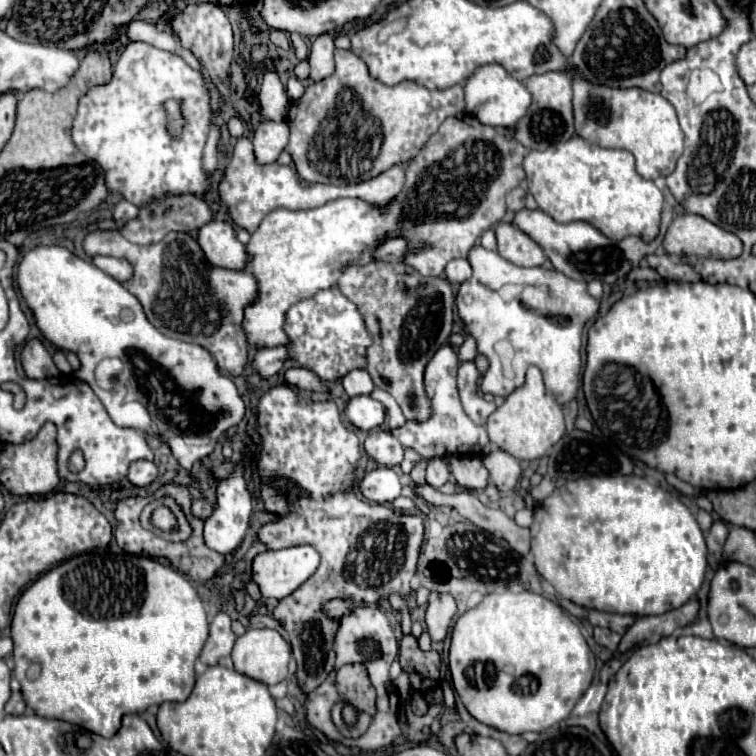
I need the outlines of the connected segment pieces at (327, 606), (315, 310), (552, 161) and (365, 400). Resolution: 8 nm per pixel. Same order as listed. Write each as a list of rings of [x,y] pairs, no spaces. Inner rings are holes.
[[[329,600],[329,602],[323,604],[323,612],[325,612],[329,618],[337,620],[337,618],[341,618],[341,614],[347,614],[347,612],[349,612],[349,606],[347,606],[345,600]]]
[[[337,286],[319,290],[315,296],[293,304],[287,310],[285,334],[289,338],[287,350],[301,368],[309,368],[323,382],[345,378],[351,370],[367,368],[367,348],[373,338],[357,310],[357,306],[341,294]]]
[[[573,136],[571,140],[557,142],[545,150],[531,150],[523,160],[523,168],[527,172],[527,188],[535,196],[537,206],[557,222],[589,222],[613,242],[619,242],[629,234],[643,238],[643,242],[653,242],[653,238],[659,234],[663,194],[651,180],[643,180],[637,174],[635,158],[627,150],[607,150],[579,136]]]
[[[353,396],[347,402],[345,416],[347,416],[347,420],[353,426],[369,432],[369,430],[379,428],[383,424],[386,411],[383,408],[383,404],[377,402],[377,400],[373,400],[371,396]]]

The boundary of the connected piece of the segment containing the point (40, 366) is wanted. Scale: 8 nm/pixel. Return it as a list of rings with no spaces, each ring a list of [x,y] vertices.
[[[31,340],[21,350],[21,366],[29,378],[41,380],[57,376],[59,370],[53,364],[51,354],[45,350],[45,346],[39,340]]]

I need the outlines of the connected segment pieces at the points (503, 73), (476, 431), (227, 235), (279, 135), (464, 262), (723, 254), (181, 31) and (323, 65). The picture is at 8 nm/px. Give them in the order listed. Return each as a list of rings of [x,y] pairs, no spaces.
[[[489,64],[489,66],[477,68],[473,72],[473,76],[467,80],[467,84],[465,84],[465,102],[467,102],[467,112],[473,114],[481,124],[513,128],[525,116],[525,112],[529,110],[531,94],[505,68],[501,68],[497,64]]]
[[[443,346],[435,352],[435,356],[429,360],[425,368],[425,392],[431,402],[431,416],[423,422],[407,420],[403,426],[389,430],[403,446],[413,448],[423,458],[433,458],[435,450],[445,450],[445,452],[487,452],[491,450],[487,430],[471,422],[469,416],[463,412],[455,378],[457,378],[457,354],[451,346]]]
[[[211,220],[199,230],[197,242],[209,264],[227,270],[243,270],[247,262],[245,246],[237,242],[231,224]]]
[[[261,122],[253,134],[253,146],[259,162],[275,162],[289,142],[289,128],[285,122]]]
[[[467,258],[451,260],[451,262],[445,266],[445,274],[447,274],[447,280],[449,280],[449,282],[461,284],[461,282],[465,282],[467,278],[471,278],[471,264],[469,264]]]
[[[681,214],[669,224],[663,248],[675,256],[737,258],[743,250],[743,242],[703,216]]]
[[[209,2],[187,6],[177,20],[171,20],[171,28],[181,38],[183,46],[187,46],[195,56],[199,56],[205,70],[213,74],[213,78],[225,78],[229,74],[229,62],[233,58],[233,32],[221,6]]]
[[[321,34],[317,36],[317,40],[311,44],[311,52],[309,52],[309,78],[319,82],[323,78],[327,78],[329,74],[333,74],[333,38],[329,34]]]

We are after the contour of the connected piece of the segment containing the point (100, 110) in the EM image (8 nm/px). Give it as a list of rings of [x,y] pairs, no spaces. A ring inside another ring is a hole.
[[[129,42],[113,68],[113,78],[105,84],[107,88],[103,84],[93,86],[79,100],[79,112],[73,120],[71,138],[73,144],[79,148],[79,152],[99,162],[99,166],[105,172],[107,190],[123,196],[137,208],[141,208],[151,200],[163,200],[169,196],[181,196],[181,194],[205,196],[205,192],[213,182],[213,174],[205,172],[201,164],[203,148],[211,130],[211,96],[209,90],[205,88],[203,74],[199,70],[193,70],[181,56],[173,52],[157,50],[145,42]],[[167,98],[179,100],[181,104],[179,108],[181,116],[185,118],[185,126],[179,140],[173,140],[165,128],[165,110],[161,102],[165,102]]]

